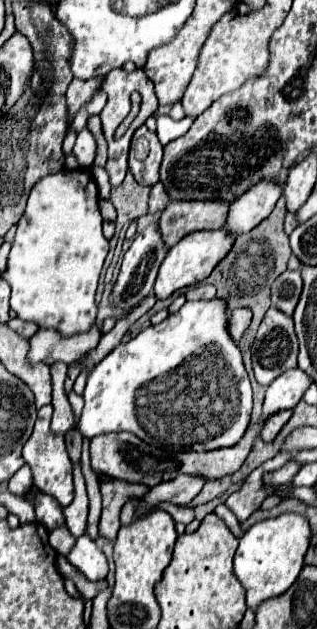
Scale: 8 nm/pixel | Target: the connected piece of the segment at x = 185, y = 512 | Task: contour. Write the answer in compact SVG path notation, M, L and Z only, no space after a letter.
M162 503L160 509L164 509L166 513L170 513L174 521L184 523L184 525L188 525L194 519L194 511L190 507L178 507L178 505L172 505L172 503Z

